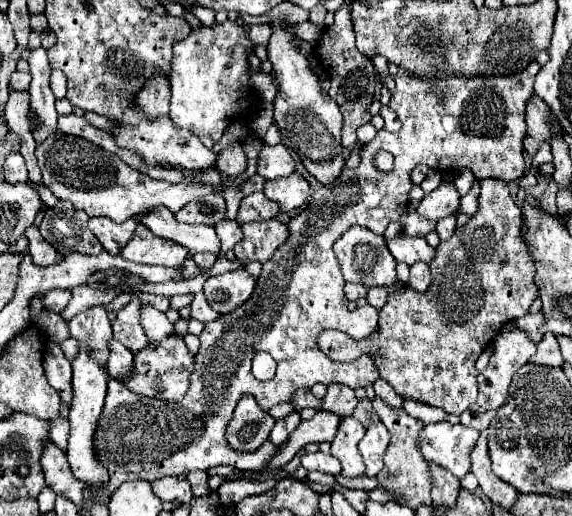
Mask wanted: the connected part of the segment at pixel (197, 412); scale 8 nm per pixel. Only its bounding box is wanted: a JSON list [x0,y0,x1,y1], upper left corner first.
[96,61,540,499]

